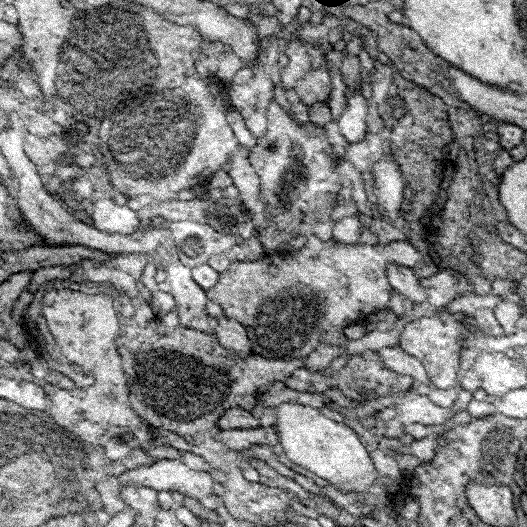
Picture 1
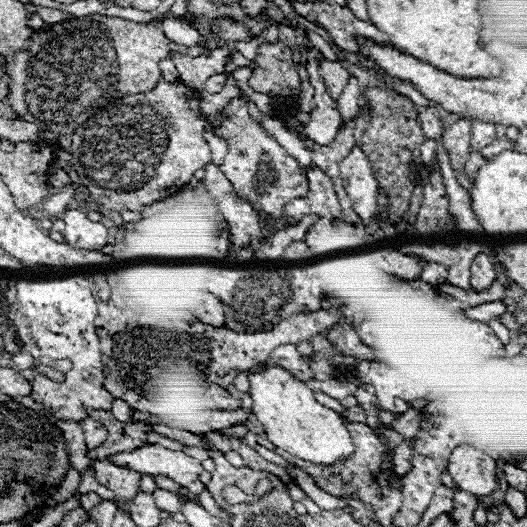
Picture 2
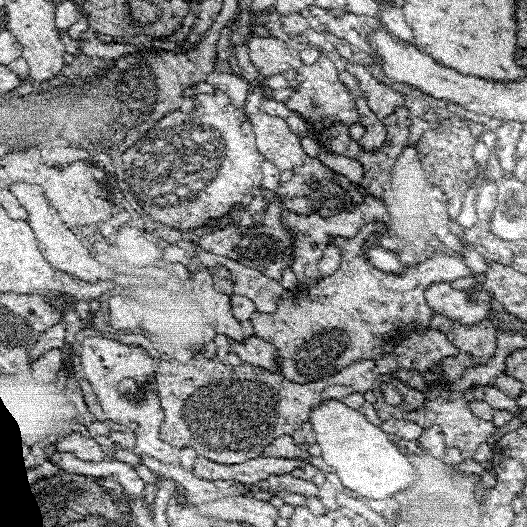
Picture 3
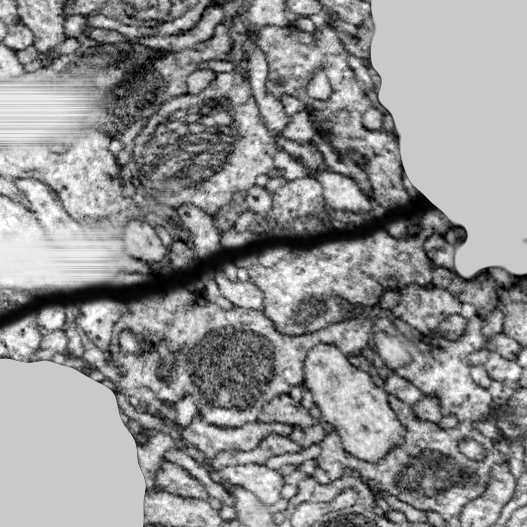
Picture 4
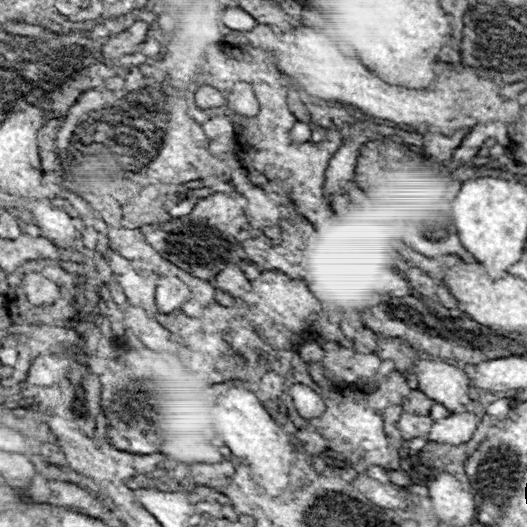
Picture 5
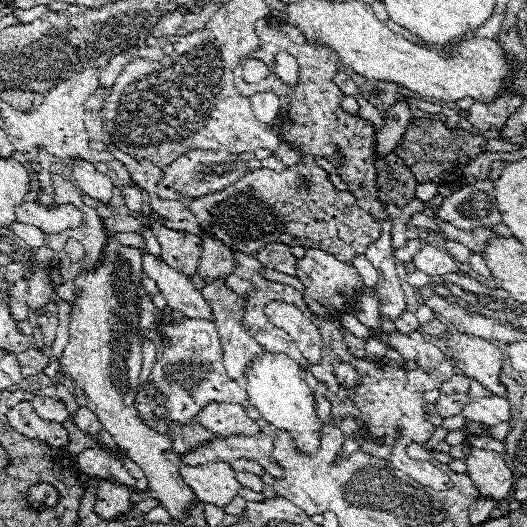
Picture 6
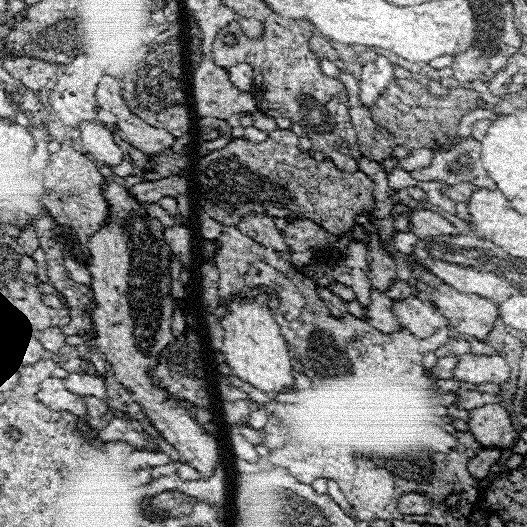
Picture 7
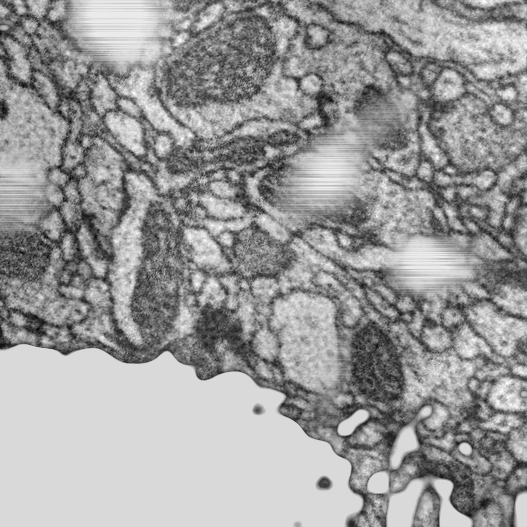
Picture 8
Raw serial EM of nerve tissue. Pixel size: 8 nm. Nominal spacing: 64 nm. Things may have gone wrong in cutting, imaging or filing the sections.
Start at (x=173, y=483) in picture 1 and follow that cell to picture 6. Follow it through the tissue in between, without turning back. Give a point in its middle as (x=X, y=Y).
(x=216, y=483)

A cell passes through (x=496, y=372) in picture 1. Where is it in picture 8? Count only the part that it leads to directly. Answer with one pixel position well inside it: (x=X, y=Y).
(x=504, y=331)

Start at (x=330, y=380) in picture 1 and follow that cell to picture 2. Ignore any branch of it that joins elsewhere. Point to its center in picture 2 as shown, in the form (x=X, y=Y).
(x=345, y=338)

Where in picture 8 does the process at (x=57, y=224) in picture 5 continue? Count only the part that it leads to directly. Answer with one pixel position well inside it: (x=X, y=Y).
(x=127, y=129)

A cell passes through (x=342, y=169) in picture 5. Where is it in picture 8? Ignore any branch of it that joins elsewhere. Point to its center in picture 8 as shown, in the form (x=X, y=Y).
(x=451, y=85)

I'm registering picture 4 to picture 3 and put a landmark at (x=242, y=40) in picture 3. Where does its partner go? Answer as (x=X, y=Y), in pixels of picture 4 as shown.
(x=251, y=25)

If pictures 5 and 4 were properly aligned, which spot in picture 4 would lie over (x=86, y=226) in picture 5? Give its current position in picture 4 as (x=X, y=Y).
(x=170, y=236)

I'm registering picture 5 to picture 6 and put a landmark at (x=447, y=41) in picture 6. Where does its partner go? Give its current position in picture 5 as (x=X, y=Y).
(x=399, y=64)

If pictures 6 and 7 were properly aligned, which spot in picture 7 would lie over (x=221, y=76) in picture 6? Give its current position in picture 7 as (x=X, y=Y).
(x=198, y=45)

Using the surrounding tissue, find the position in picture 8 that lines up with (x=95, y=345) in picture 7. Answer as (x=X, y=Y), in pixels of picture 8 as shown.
(x=107, y=341)

